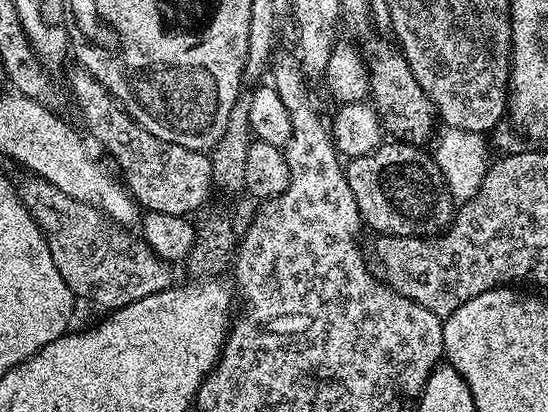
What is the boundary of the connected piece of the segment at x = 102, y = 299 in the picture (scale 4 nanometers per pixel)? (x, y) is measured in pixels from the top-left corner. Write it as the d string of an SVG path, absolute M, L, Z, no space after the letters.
M35 175L25 176L24 182L19 182L18 192L26 211L38 223L42 235L46 239L46 247L50 247L50 259L54 259L54 267L58 267L58 275L66 279L66 287L70 287L73 298L93 301L101 305L104 311L121 309L138 299L146 299L146 295L154 295L163 289L170 289L174 284L172 278L173 266L163 261L142 239L131 237L127 228L108 219L90 203L82 203L82 199L73 199L66 191L54 187L46 179Z

